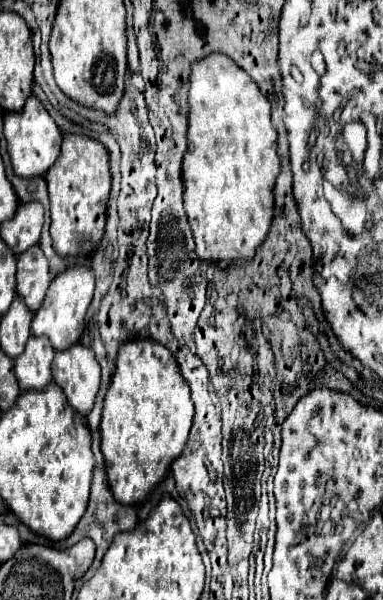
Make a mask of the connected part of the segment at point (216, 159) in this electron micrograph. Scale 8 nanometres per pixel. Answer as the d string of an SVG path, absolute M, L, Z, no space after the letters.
M212 53L196 61L190 73L188 125L188 151L182 163L182 181L184 209L196 241L196 253L208 263L250 263L270 231L274 219L274 183L282 167L278 133L270 119L270 101L262 95L254 79L230 57Z

